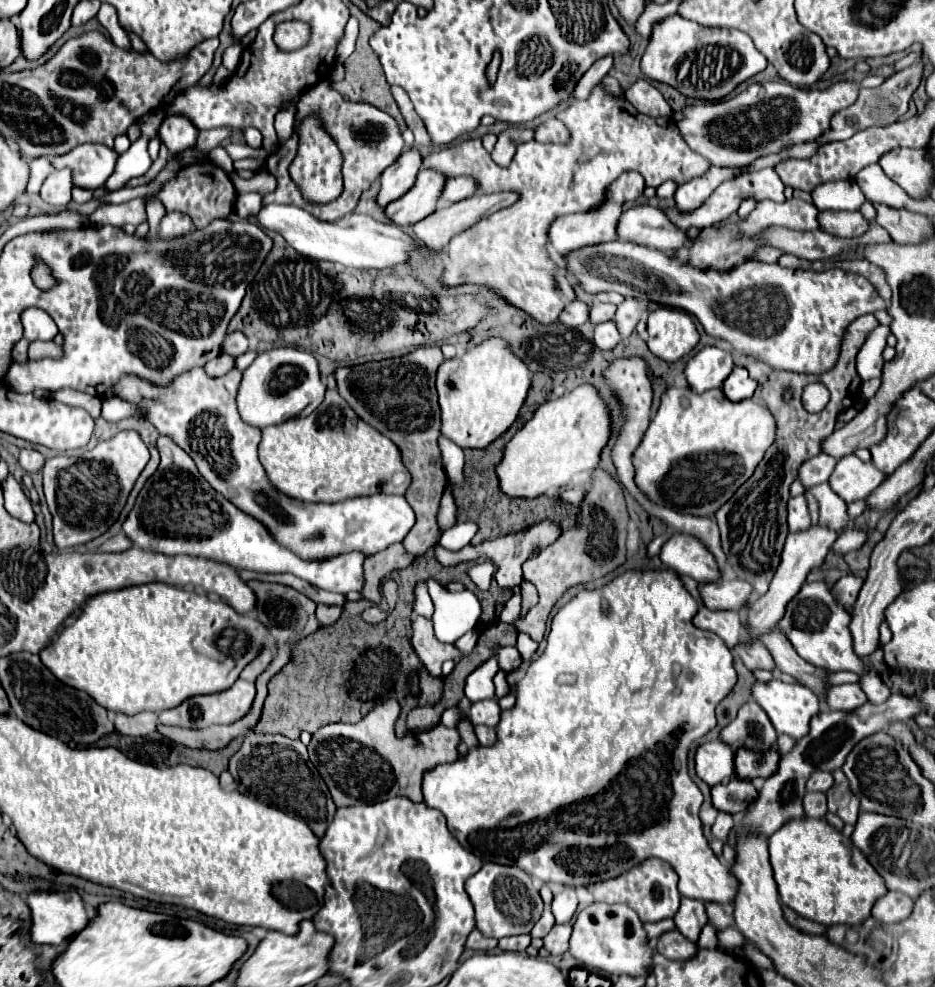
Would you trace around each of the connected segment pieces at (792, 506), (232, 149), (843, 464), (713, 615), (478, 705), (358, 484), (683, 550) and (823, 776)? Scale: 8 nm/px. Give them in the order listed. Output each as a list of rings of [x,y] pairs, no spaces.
[[[795,496],[789,498],[789,532],[801,532],[807,530],[811,526],[811,518],[809,518],[809,510],[807,510],[807,502],[803,496]]]
[[[228,143],[224,148],[233,161],[248,157],[261,158],[261,160],[265,160],[268,157],[263,148],[253,149],[245,143]]]
[[[849,454],[839,460],[829,484],[845,502],[855,502],[865,500],[883,480],[885,476],[881,470],[869,462],[859,460],[855,454]]]
[[[701,608],[697,612],[697,616],[693,618],[693,622],[709,632],[715,632],[725,644],[727,648],[735,648],[739,644],[739,636],[741,636],[741,616],[735,610],[723,610],[723,612],[713,612],[709,608]]]
[[[495,700],[475,702],[469,710],[469,718],[473,724],[483,724],[483,726],[491,726],[491,728],[497,728],[499,716],[501,716],[501,708]]]
[[[327,390],[321,406],[305,418],[263,428],[259,460],[275,488],[305,502],[343,502],[377,492],[405,494],[411,484],[397,444],[365,424],[337,390]]]
[[[675,532],[661,548],[661,560],[667,568],[691,576],[697,584],[709,584],[721,578],[715,556],[695,536]]]
[[[813,772],[807,780],[807,790],[811,792],[827,792],[833,786],[831,772]]]

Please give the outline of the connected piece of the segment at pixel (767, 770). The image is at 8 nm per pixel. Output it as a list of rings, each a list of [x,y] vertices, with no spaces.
[[[737,750],[737,756],[735,756],[735,774],[739,778],[749,778],[749,780],[755,780],[755,778],[769,778],[775,768],[779,764],[779,752],[775,750],[775,760],[773,758],[767,758],[765,754],[757,754],[757,752],[751,752],[751,750]]]

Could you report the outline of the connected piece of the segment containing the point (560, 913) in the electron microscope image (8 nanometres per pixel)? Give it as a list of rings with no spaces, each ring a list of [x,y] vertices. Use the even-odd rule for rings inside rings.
[[[565,886],[561,890],[557,890],[555,898],[553,898],[553,914],[555,914],[555,922],[569,922],[577,910],[577,894],[575,888]]]

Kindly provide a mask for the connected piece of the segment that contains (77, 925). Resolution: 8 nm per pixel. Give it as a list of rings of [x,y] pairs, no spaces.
[[[35,890],[27,894],[27,906],[31,910],[31,940],[37,944],[61,944],[61,940],[71,938],[89,922],[87,912],[83,908],[83,900],[77,892]]]

